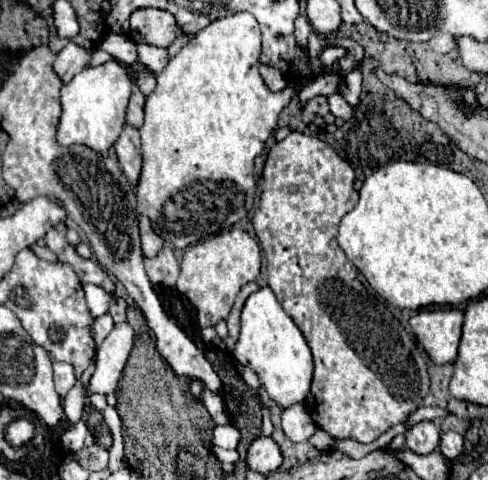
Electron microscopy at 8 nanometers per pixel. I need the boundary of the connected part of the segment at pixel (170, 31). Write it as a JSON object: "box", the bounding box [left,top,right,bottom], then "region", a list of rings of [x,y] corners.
{"box":[129,9,177,47],"region":[[[139,9],[131,15],[129,37],[135,43],[147,43],[155,47],[169,47],[177,37],[177,23],[169,11]]]}

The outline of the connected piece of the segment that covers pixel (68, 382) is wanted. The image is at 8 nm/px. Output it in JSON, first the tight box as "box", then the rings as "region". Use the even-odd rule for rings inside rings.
{"box":[53,363,75,397],"region":[[[53,363],[53,371],[55,371],[55,389],[61,397],[67,395],[67,391],[75,385],[75,371],[73,371],[73,365],[69,363]]]}

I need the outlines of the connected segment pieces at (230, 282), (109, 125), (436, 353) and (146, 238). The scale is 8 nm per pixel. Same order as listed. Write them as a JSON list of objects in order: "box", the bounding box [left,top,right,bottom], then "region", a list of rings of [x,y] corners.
[{"box":[177,229,259,327],"region":[[[231,229],[229,233],[219,233],[185,251],[181,259],[181,275],[177,281],[177,289],[195,305],[199,327],[215,327],[217,321],[227,319],[239,289],[259,277],[259,269],[259,241],[241,229]]]},{"box":[57,59,133,153],"region":[[[111,59],[99,67],[87,67],[73,77],[71,83],[61,89],[63,115],[57,129],[57,139],[61,145],[87,145],[97,153],[107,151],[125,125],[125,111],[129,97],[133,93],[133,81],[123,63]]]},{"box":[409,311,463,365],"region":[[[419,311],[409,319],[409,325],[433,363],[445,365],[455,361],[461,341],[463,311]]]},{"box":[139,217,163,257],"region":[[[147,217],[139,219],[139,229],[141,229],[141,247],[143,247],[143,255],[145,257],[155,257],[159,253],[159,249],[163,247],[161,237],[157,237],[157,233],[151,229],[151,223]]]}]

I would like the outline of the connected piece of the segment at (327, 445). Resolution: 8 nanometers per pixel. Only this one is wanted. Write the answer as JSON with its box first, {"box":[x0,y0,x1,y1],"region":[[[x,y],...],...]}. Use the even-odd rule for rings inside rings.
{"box":[309,427,335,449],"region":[[[317,427],[315,433],[309,437],[309,443],[311,443],[315,449],[331,449],[333,443],[335,443],[335,439],[333,439],[329,433],[325,433],[321,427]]]}

